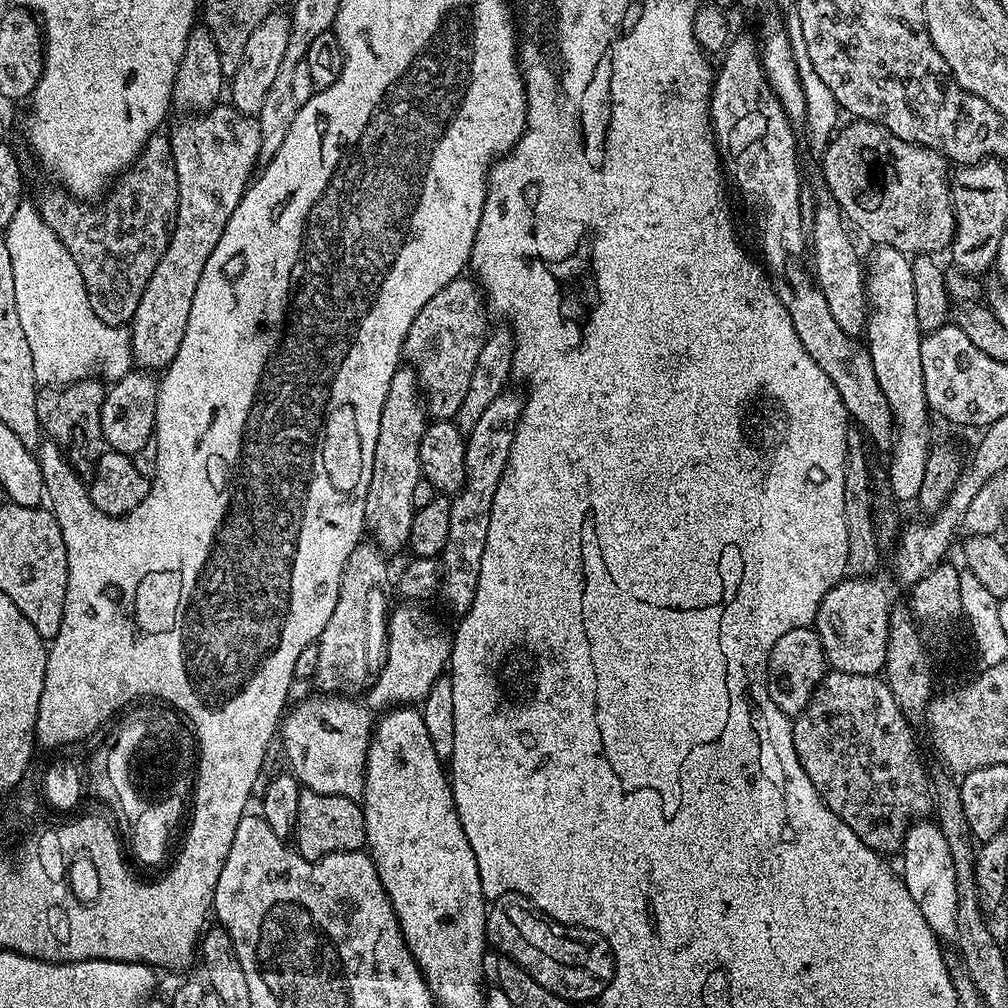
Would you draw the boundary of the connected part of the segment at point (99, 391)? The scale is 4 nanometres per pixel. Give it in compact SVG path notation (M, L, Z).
M96 378L79 380L73 384L44 386L37 391L38 422L43 435L54 441L77 469L84 470L87 464L88 467L95 465L96 459L106 450L100 421L105 391L105 385Z

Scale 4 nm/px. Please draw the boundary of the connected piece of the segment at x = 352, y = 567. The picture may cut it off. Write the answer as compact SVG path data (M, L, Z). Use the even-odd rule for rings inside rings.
M361 542L346 558L344 569L338 582L338 602L334 602L334 610L330 614L330 622L326 622L326 630L322 630L318 641L318 666L314 684L324 694L360 694L369 687L368 678L368 603L372 600L372 591L388 576L388 564L385 553L375 543Z

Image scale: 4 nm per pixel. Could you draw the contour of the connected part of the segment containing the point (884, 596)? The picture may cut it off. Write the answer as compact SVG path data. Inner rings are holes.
M856 578L853 584L841 582L822 598L816 611L814 627L822 642L827 667L833 672L866 674L883 673L888 641L888 615L897 603L896 588L888 580Z

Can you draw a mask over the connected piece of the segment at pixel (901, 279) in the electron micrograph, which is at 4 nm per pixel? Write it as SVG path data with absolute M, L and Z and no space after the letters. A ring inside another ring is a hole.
M877 244L873 252L866 256L866 275L864 292L868 296L868 326L866 329L866 347L874 362L874 378L886 394L892 413L896 416L896 443L890 449L892 465L888 468L888 488L897 501L915 501L918 490L922 490L922 478L926 475L926 458L930 441L928 441L928 416L930 409L926 402L926 390L922 378L922 333L918 326L918 313L914 303L914 270L907 252L894 250L894 246Z

